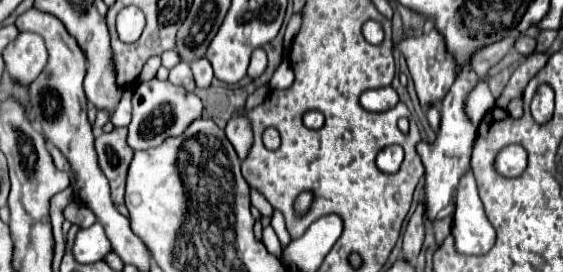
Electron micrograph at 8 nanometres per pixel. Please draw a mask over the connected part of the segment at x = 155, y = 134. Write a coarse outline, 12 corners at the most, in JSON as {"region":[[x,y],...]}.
{"region":[[169,80],[133,92],[127,144],[159,146],[201,118],[201,100]]}

